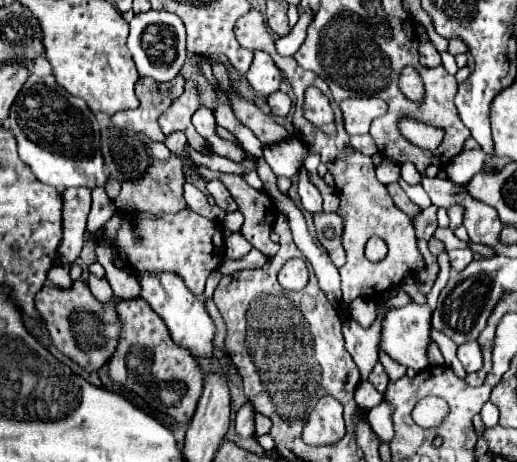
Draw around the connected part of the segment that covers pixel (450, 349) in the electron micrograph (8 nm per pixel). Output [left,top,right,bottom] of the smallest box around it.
[432,330,464,374]

